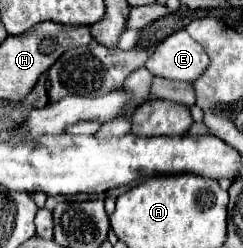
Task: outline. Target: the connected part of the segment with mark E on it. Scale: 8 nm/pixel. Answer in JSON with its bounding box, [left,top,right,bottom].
[146,30,208,82]

